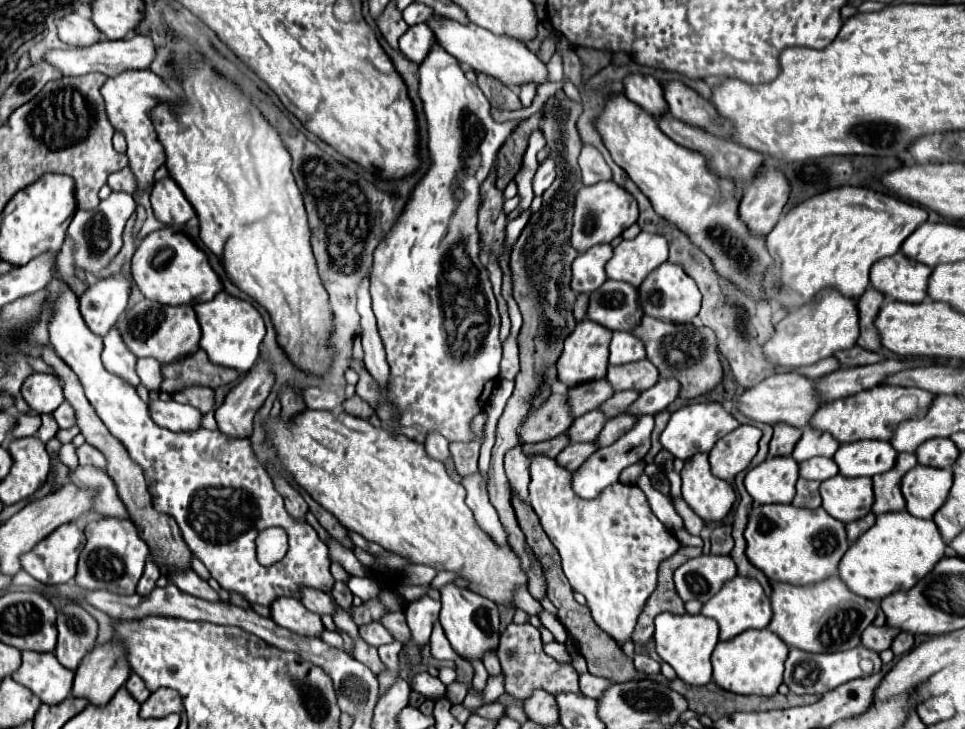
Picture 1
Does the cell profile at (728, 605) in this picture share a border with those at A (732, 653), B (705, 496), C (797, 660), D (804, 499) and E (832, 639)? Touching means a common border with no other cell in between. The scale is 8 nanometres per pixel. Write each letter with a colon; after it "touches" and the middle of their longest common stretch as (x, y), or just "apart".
A: touches (742, 632)
B: apart
C: apart
D: apart
E: touches (771, 611)

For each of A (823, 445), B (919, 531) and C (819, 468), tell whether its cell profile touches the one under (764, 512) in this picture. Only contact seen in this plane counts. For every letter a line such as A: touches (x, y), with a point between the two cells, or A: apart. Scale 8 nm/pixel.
A: apart
B: touches (842, 557)
C: apart

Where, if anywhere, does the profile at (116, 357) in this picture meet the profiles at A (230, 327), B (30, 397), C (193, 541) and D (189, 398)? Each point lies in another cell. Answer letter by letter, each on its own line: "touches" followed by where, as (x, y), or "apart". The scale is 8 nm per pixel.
A: apart
B: apart
C: touches (109, 371)
D: apart

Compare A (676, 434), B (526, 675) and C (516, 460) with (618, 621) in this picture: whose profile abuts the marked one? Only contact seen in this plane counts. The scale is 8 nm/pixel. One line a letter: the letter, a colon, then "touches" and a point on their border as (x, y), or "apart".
A: apart
B: apart
C: touches (529, 479)

